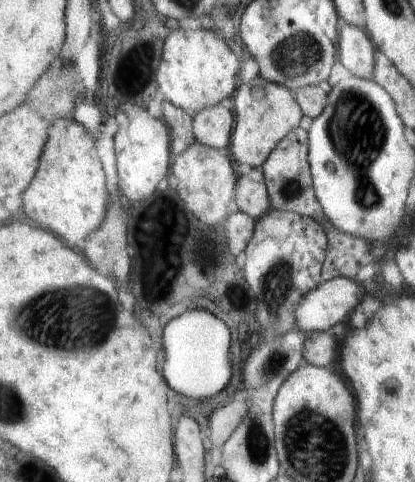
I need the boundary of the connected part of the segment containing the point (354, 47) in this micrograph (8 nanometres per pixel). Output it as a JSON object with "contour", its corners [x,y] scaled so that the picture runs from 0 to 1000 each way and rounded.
{"contour":[[[822,39],[819,129],[834,135],[858,158],[901,164],[908,147],[908,93],[889,68],[839,41]]]}

